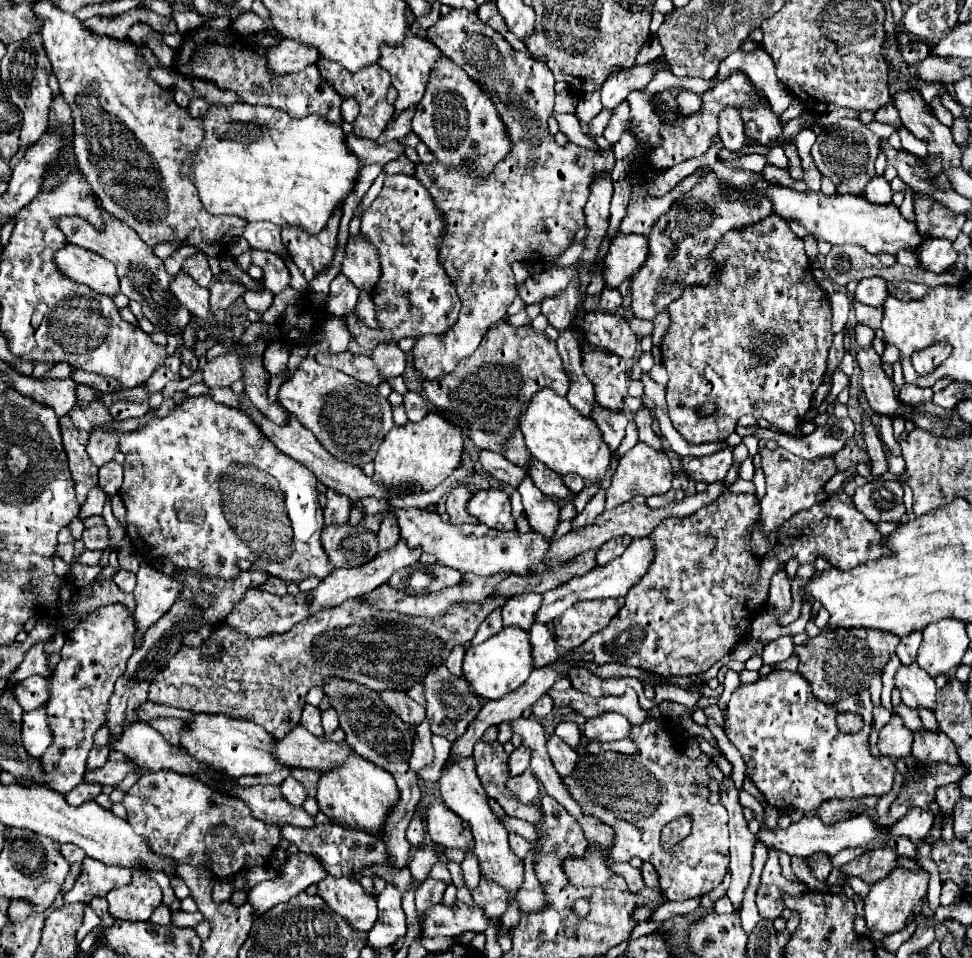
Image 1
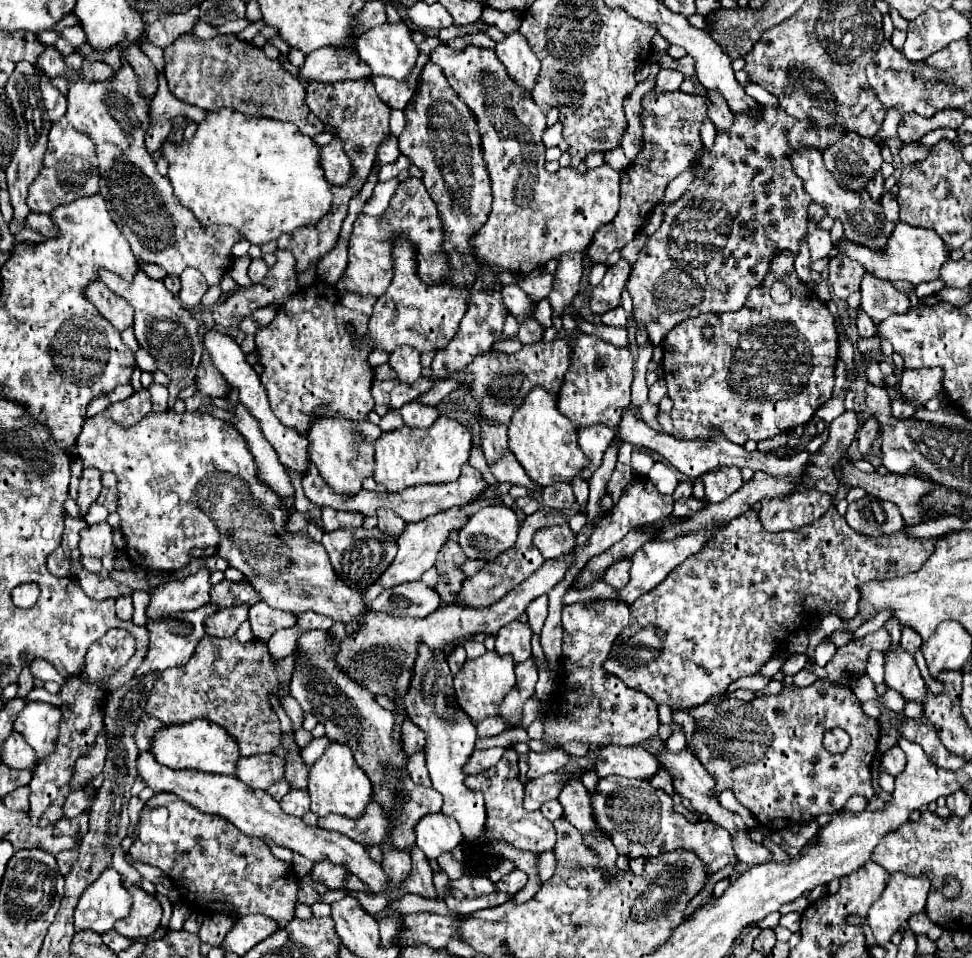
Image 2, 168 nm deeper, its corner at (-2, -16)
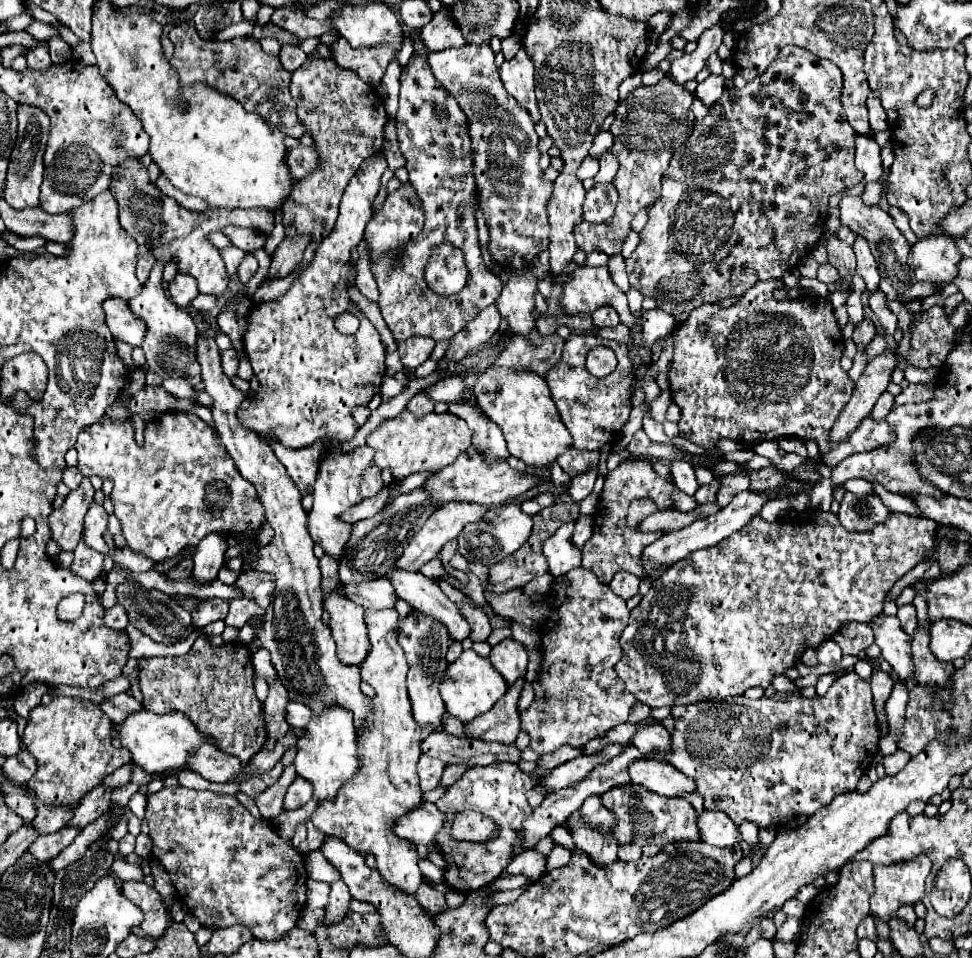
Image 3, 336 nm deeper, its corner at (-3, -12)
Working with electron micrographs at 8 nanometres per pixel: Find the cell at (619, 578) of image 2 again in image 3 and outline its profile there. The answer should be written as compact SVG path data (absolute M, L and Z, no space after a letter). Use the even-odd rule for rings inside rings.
M616 572L616 576L612 578L612 582L608 584L610 590L618 596L622 596L624 600L628 600L630 596L638 594L638 584L640 584L640 578L638 576L632 576L630 572Z

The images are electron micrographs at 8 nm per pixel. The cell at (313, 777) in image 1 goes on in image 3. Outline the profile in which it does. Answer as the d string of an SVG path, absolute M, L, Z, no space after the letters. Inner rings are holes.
M280 680L270 682L270 694L262 704L268 734L288 734L290 726L286 722L286 704L288 704L288 690L282 686Z

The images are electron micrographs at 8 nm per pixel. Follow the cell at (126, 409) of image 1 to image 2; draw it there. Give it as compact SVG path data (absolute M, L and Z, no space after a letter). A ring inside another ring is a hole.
M147 390L133 392L133 396L129 396L127 400L115 402L105 410L105 414L111 416L121 426L133 426L149 412L151 412L151 396Z

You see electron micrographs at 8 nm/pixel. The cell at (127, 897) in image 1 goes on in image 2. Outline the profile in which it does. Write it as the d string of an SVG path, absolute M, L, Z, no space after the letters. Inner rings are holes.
M131 886L129 892L133 896L131 914L125 920L119 920L115 924L115 930L127 938L151 936L159 928L159 922L163 916L161 904L151 894L147 894L143 888Z

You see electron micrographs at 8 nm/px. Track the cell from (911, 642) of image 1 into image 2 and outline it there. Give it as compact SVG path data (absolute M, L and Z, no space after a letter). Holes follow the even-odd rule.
M901 628L901 648L907 650L909 654L915 654L921 646L921 636L917 636L917 632L913 632L911 628Z

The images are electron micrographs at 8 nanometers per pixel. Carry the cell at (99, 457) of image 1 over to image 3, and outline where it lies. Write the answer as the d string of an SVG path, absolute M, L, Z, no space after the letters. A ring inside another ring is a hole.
M88 478L82 480L82 484L68 494L62 508L54 510L50 514L50 530L52 540L56 540L62 550L74 550L80 542L82 528L84 528L84 514L88 512L88 506L94 502L94 486Z

